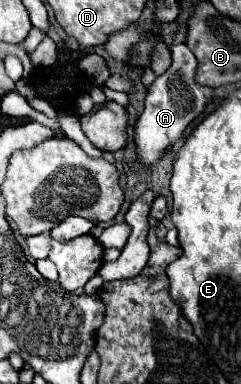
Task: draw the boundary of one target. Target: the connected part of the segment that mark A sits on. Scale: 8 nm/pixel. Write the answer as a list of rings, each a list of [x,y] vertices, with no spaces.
[[[174,46],[172,50],[172,66],[166,74],[158,76],[156,82],[150,86],[144,112],[140,114],[134,126],[134,142],[136,142],[136,158],[146,166],[154,166],[164,152],[168,152],[184,134],[184,130],[204,112],[206,104],[212,100],[214,90],[196,84],[196,58],[188,46]]]

